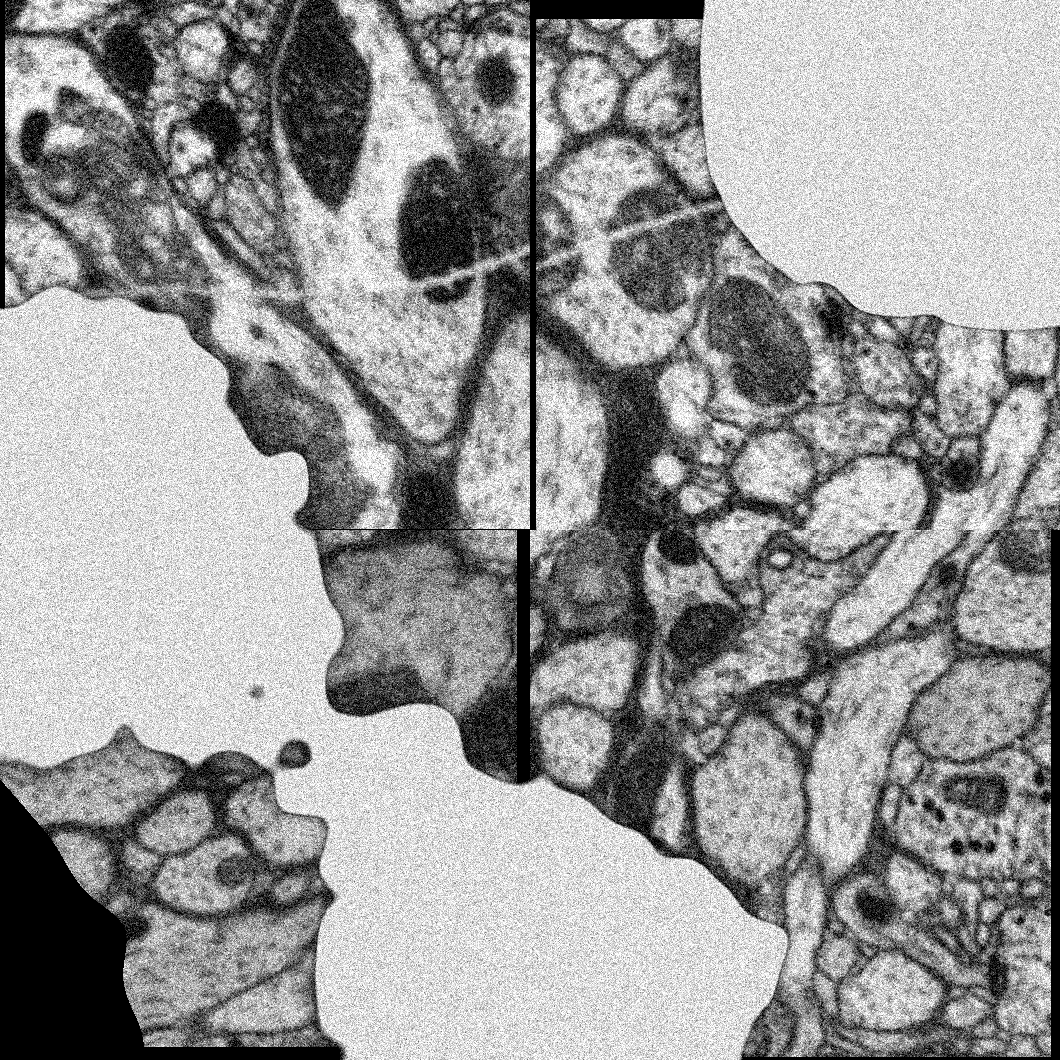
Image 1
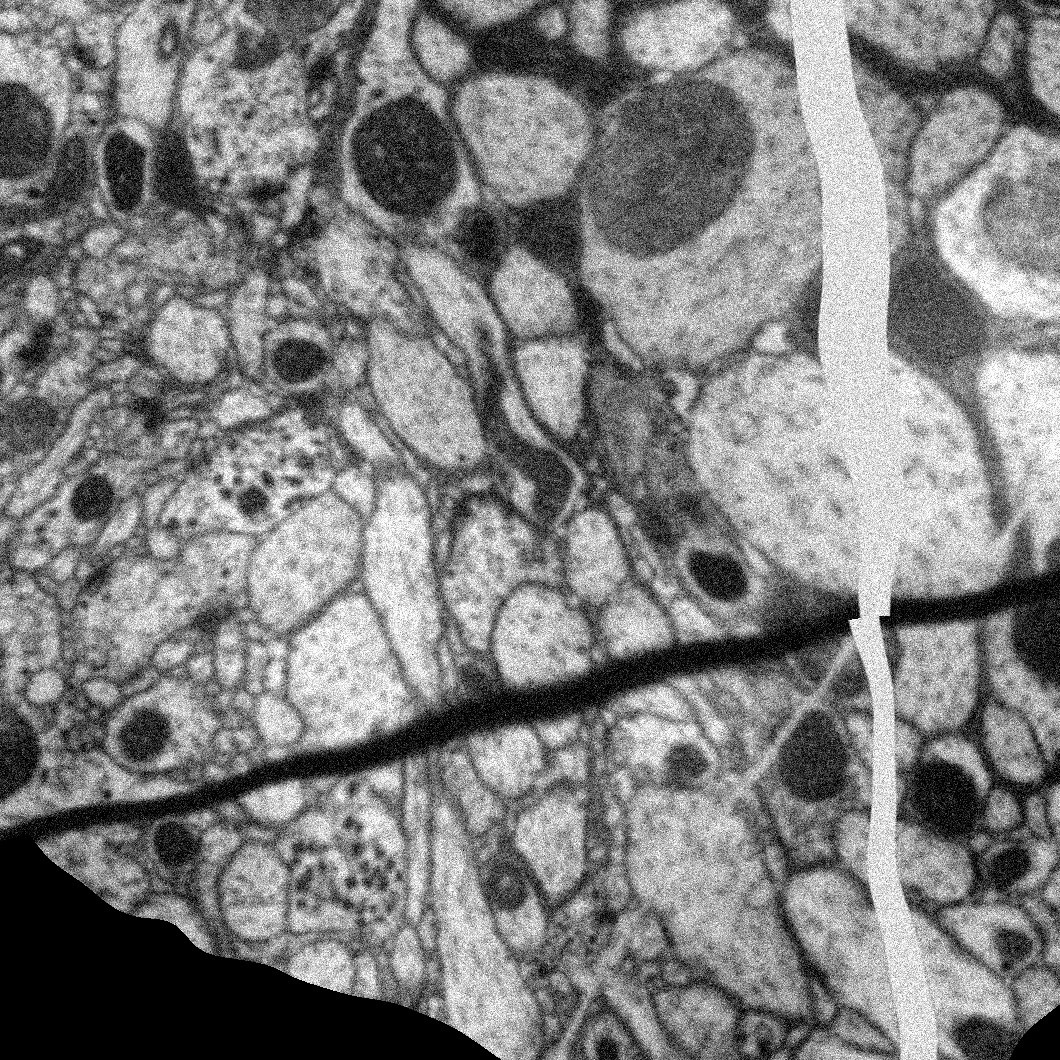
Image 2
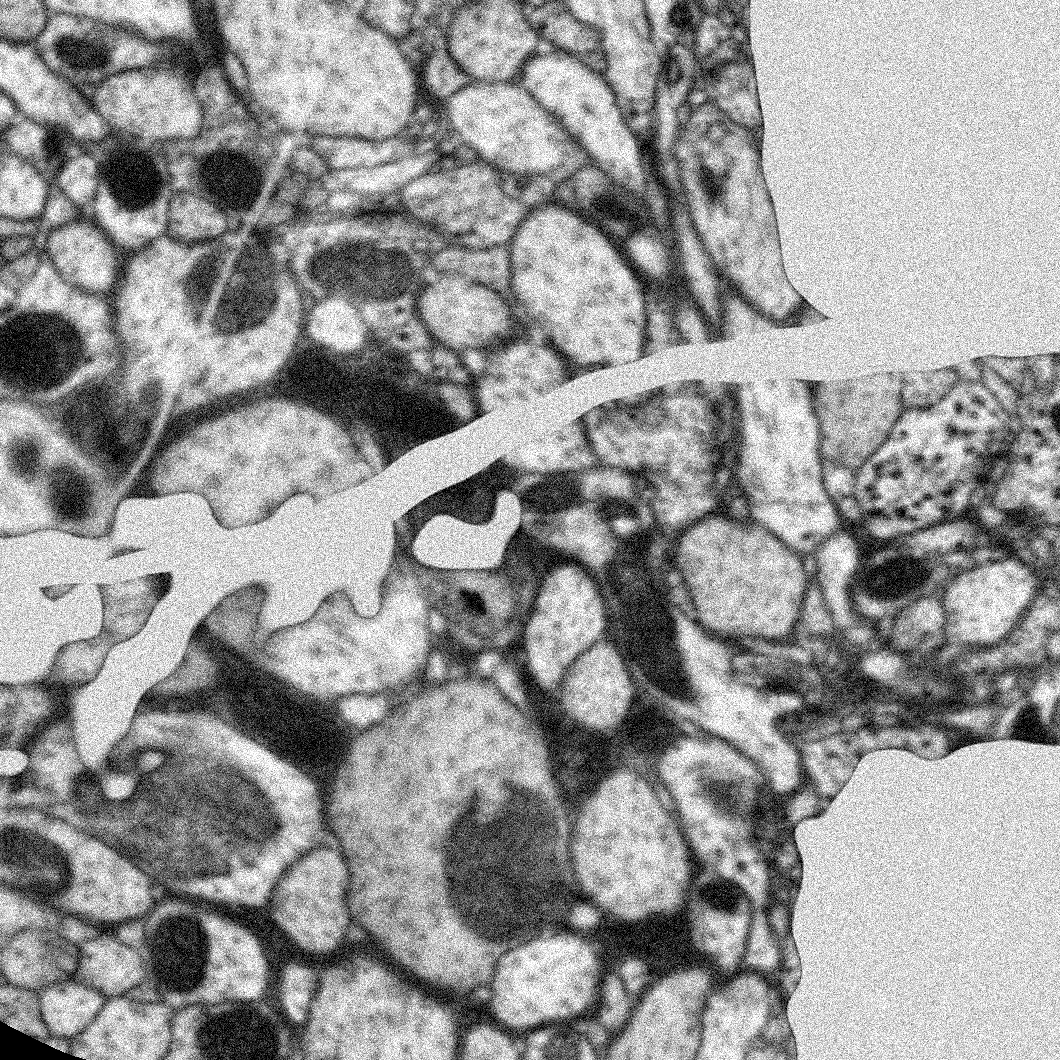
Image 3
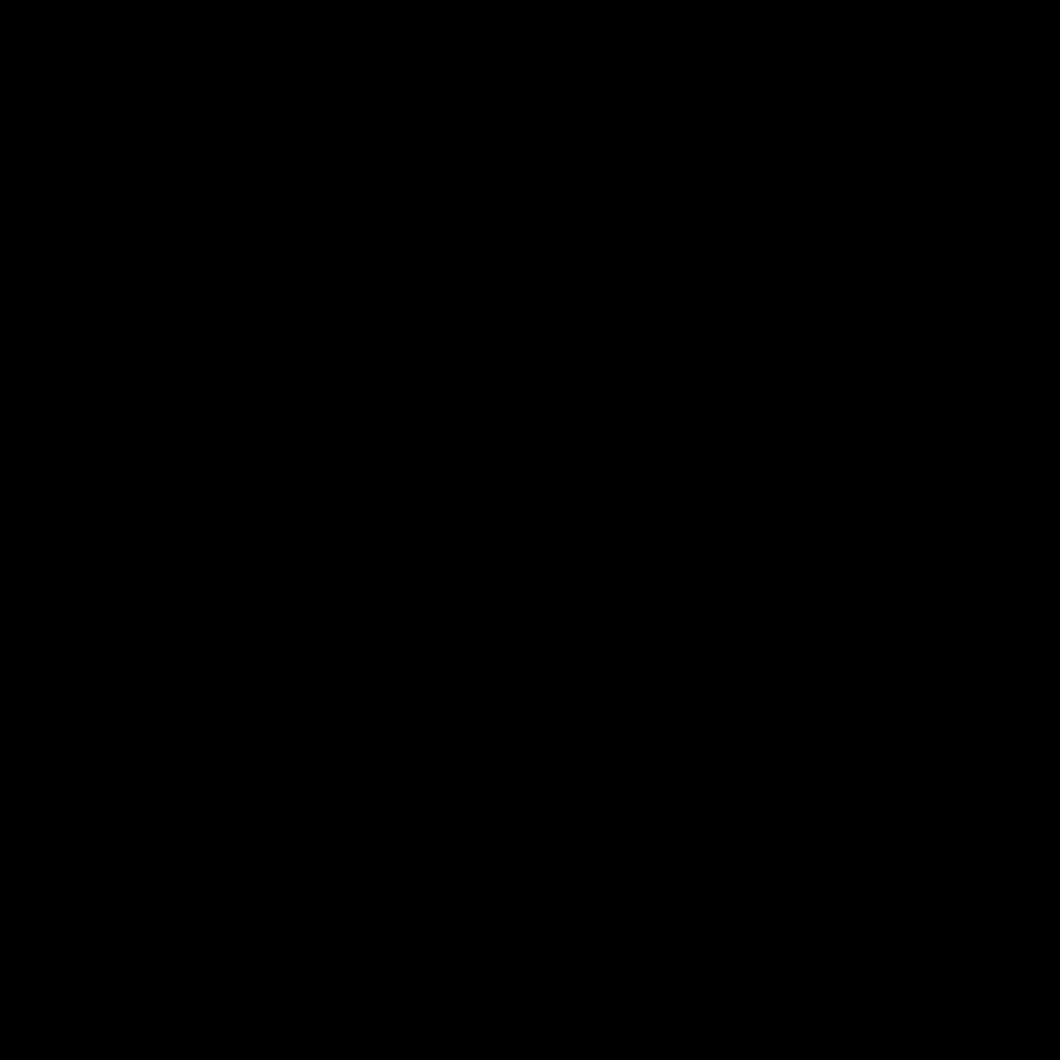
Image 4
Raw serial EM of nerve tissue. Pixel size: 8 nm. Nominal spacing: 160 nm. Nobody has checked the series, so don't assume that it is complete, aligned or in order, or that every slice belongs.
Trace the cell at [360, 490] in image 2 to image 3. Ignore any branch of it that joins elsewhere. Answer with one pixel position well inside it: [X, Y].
[840, 480]

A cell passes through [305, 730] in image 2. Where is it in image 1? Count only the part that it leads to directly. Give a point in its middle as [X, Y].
[1029, 592]

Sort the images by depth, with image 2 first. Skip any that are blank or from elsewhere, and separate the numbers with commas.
2, 3, 1

